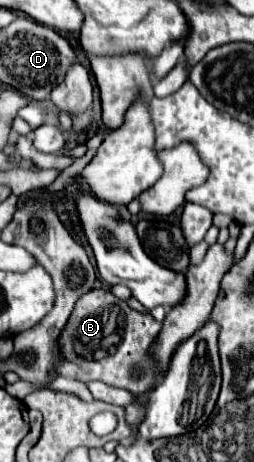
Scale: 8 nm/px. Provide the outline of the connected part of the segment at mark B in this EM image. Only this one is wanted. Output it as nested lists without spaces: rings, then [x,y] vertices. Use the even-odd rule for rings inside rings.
[[[96,287],[78,299],[62,335],[58,337],[58,345],[60,345],[62,357],[64,357],[58,365],[58,373],[62,377],[84,381],[84,383],[86,381],[102,381],[106,385],[122,387],[130,393],[144,393],[146,389],[150,389],[154,385],[154,379],[158,375],[158,367],[148,373],[144,369],[154,363],[148,357],[148,349],[154,343],[160,329],[162,329],[162,323],[154,321],[150,317],[150,313],[138,313],[138,311],[130,309],[126,301],[114,297],[106,287]],[[134,371],[140,371],[140,377],[134,377]]]

